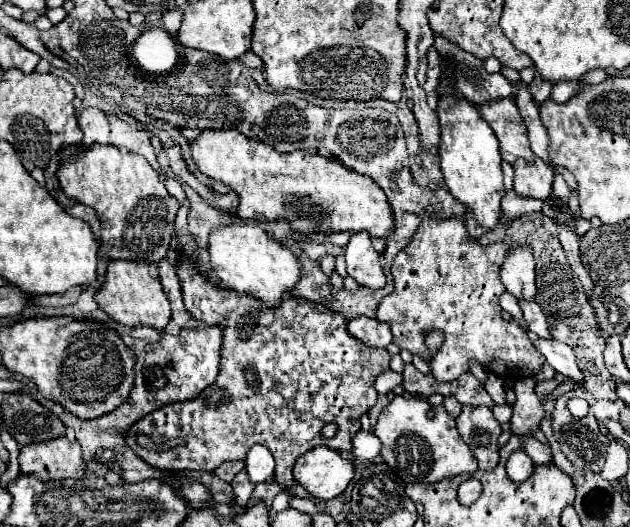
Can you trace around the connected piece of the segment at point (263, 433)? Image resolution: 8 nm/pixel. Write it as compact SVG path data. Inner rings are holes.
M186 255L180 257L178 277L184 291L184 305L192 313L192 317L208 325L224 325L220 373L214 381L214 387L206 387L192 403L168 403L136 421L124 433L128 447L148 465L162 471L214 471L224 461L242 461L254 443L262 443L272 449L276 459L274 479L280 487L285 488L296 484L292 474L294 463L308 449L328 445L340 453L350 453L352 437L360 431L360 417L368 413L378 399L374 381L390 365L388 351L366 347L360 339L348 333L348 321L344 319L344 315L336 315L320 303L308 303L300 297L288 297L284 299L284 303L280 303L280 307L268 309L264 307L264 301L256 297L238 295L230 289L214 287L212 283L206 283L206 279L196 271L194 261ZM328 421L334 421L338 425L338 433L332 439L320 437L320 429ZM140 431L148 433L156 443L168 439L176 439L180 443L168 451L146 451L134 443L134 435Z

